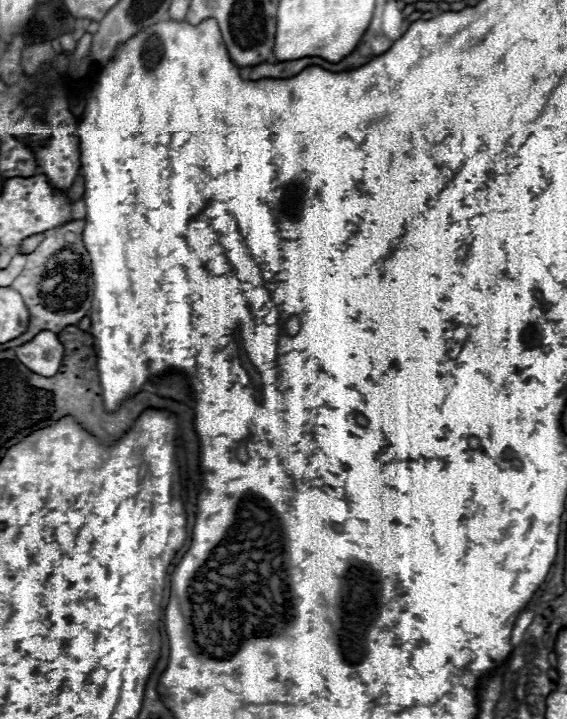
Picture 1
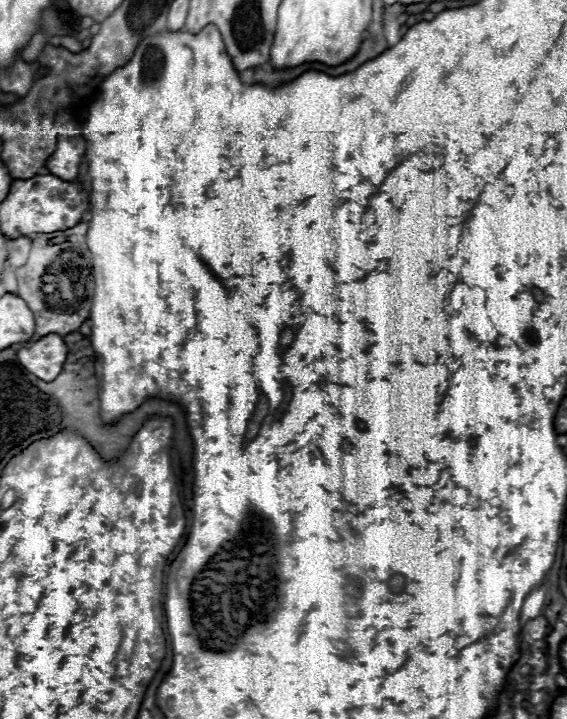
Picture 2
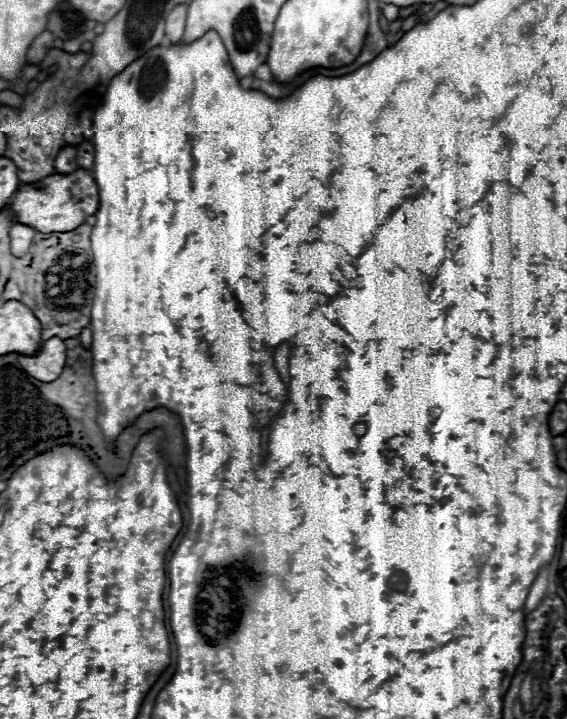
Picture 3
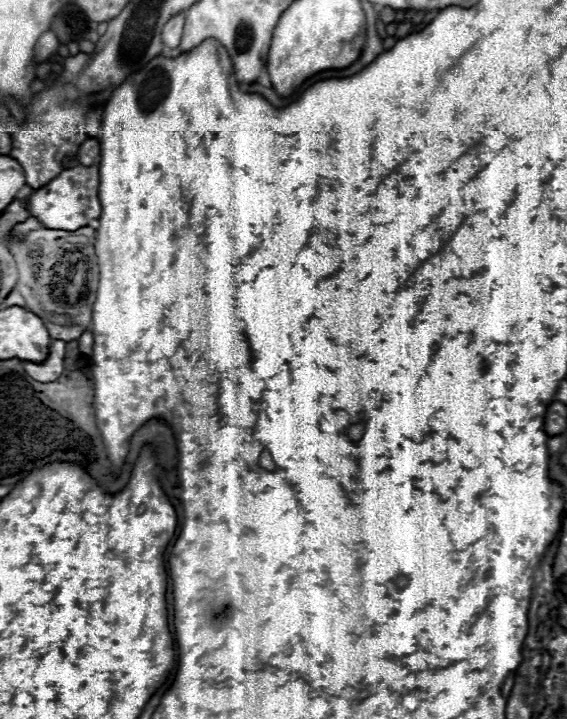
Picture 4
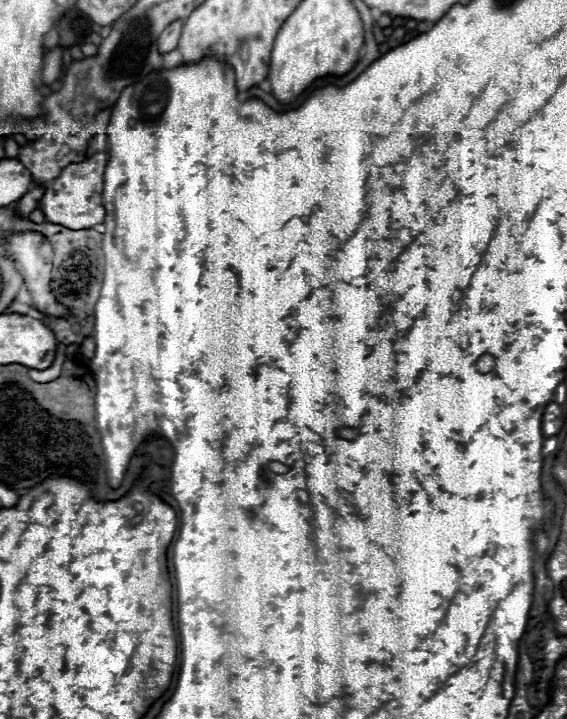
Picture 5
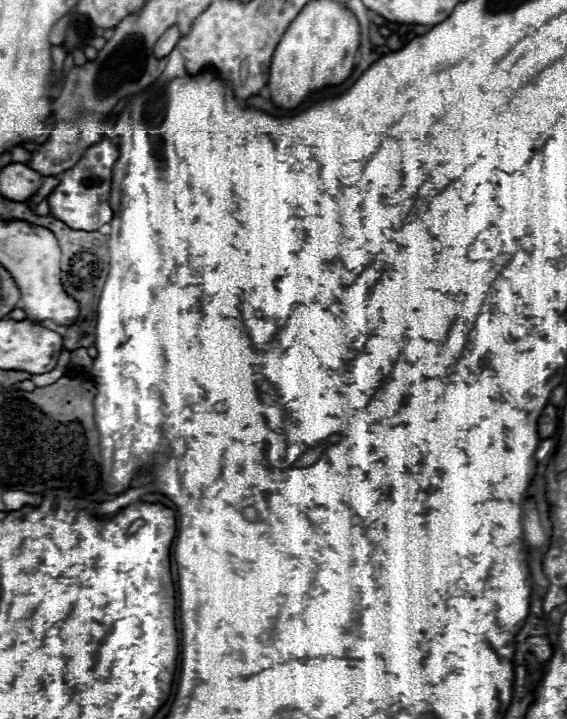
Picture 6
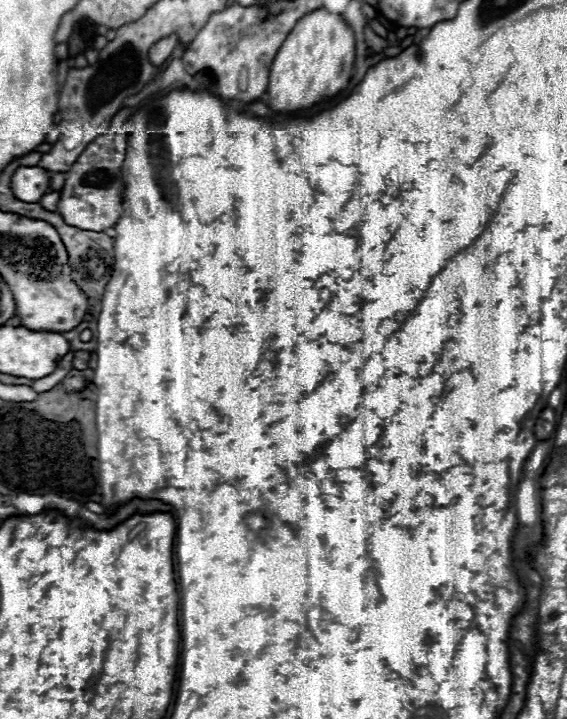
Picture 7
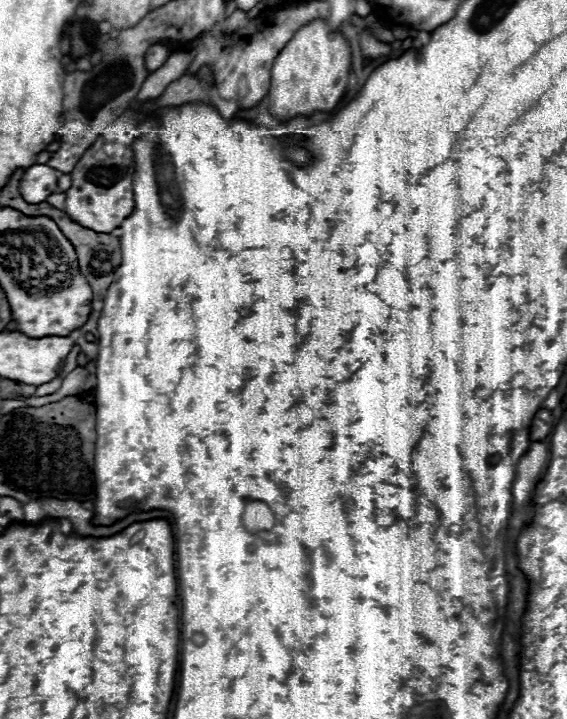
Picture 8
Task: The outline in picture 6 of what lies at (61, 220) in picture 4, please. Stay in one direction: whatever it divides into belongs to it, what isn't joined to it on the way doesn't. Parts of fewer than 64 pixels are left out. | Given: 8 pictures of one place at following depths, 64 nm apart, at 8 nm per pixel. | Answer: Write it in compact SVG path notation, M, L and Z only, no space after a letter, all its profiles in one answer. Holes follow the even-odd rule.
M102 138L100 142L90 146L78 164L60 174L60 184L48 196L50 214L56 216L56 220L64 220L64 224L68 224L70 228L84 228L88 232L108 224L112 220L108 194L110 194L112 166L116 158L118 148L112 142L112 138Z

